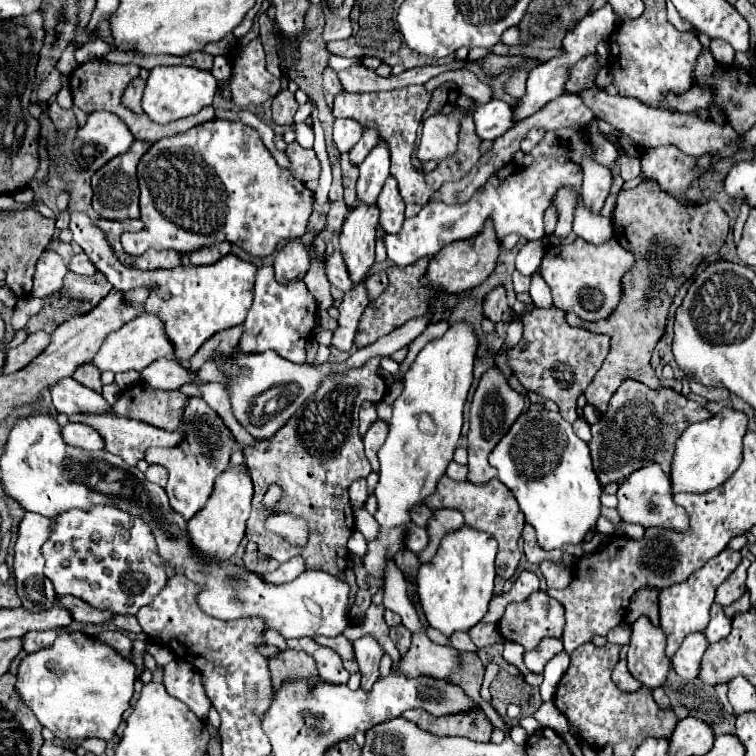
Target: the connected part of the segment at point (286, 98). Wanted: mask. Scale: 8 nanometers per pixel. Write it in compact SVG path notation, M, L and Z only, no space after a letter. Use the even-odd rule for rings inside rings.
M284 88L280 90L274 100L272 100L272 118L276 124L290 124L294 120L294 114L298 110L298 102L294 98L294 94Z

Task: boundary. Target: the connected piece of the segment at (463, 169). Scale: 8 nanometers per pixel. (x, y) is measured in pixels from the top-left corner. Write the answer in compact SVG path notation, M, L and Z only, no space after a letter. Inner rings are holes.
M406 86L400 90L390 90L390 92L372 92L372 94L348 94L340 92L334 98L334 118L354 118L364 124L364 128L376 128L380 132L380 138L390 144L390 156L392 156L392 176L398 180L400 196L406 204L418 204L426 206L430 196L440 190L444 182L458 182L462 180L472 166L480 158L480 138L476 134L476 126L472 116L466 116L462 120L460 128L460 148L452 160L444 160L436 170L432 172L418 172L412 166L412 156L414 156L414 142L416 142L416 130L420 124L422 114L428 108L430 102L430 92L426 92L422 86Z

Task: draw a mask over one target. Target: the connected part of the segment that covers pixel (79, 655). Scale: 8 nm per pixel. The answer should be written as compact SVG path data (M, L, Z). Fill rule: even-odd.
M62 630L52 646L32 652L20 662L16 692L20 700L24 700L24 704L34 712L40 724L64 742L82 742L92 736L112 740L122 722L122 714L130 706L130 698L134 694L134 682L136 682L136 664L130 658L122 656L116 648L90 634Z

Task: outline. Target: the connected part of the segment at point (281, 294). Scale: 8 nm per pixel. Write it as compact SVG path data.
M262 266L258 268L254 286L254 304L244 320L244 334L238 342L238 350L264 352L270 348L276 350L286 360L302 364L306 362L306 340L310 340L314 334L312 330L316 326L316 312L318 312L316 298L310 294L304 280L280 284L274 278L274 268Z

